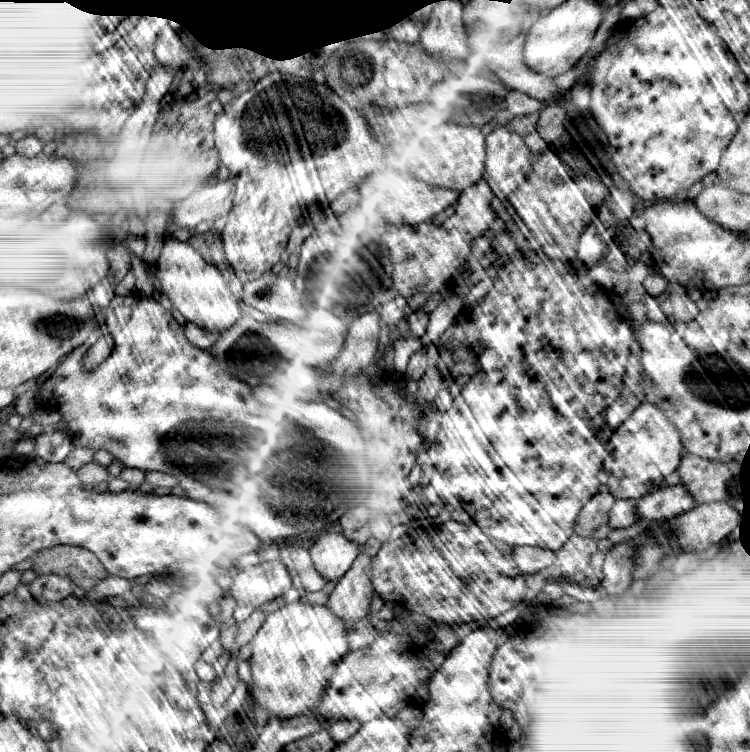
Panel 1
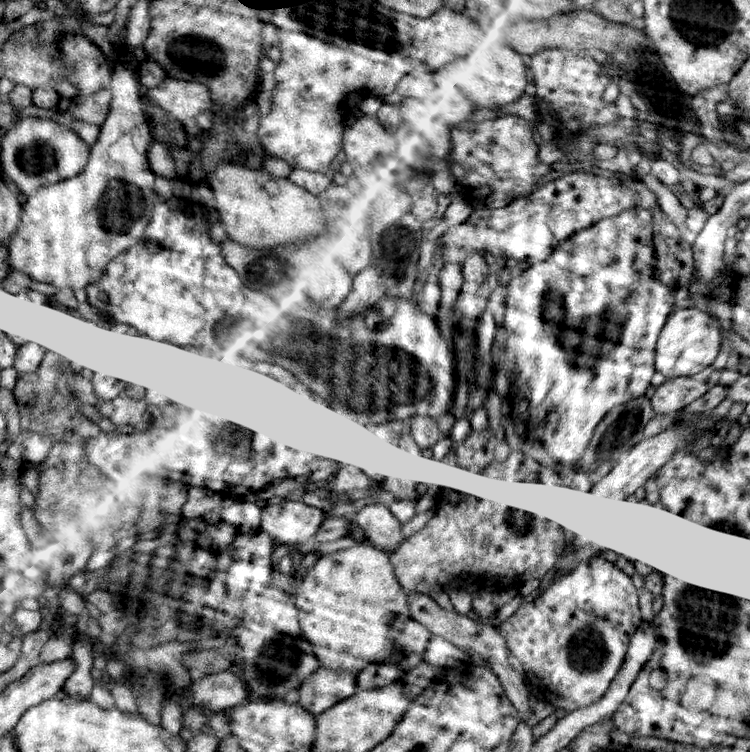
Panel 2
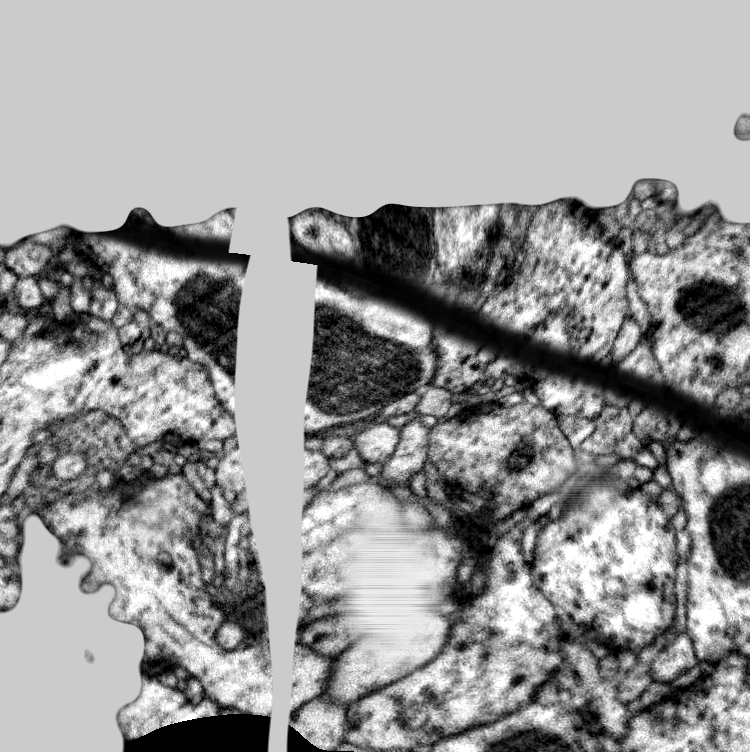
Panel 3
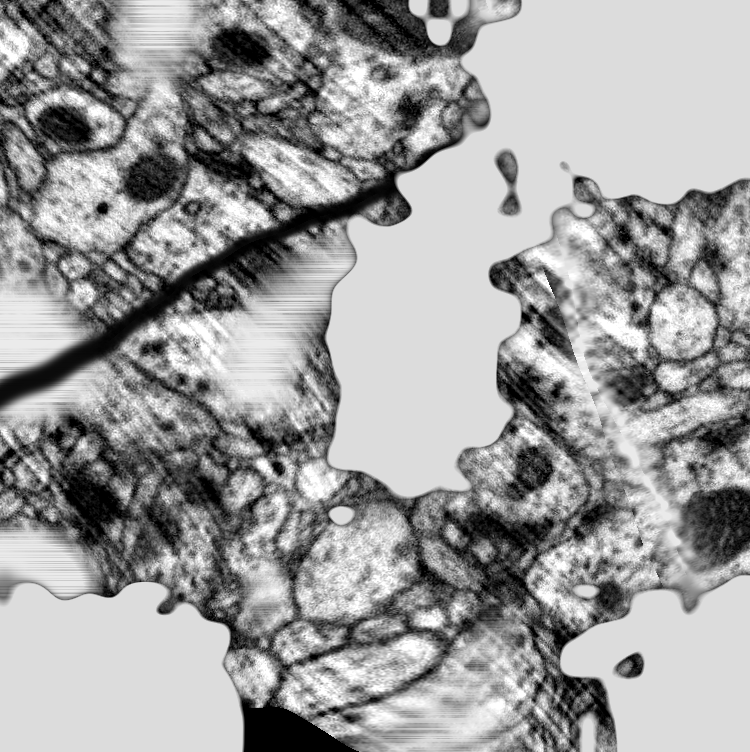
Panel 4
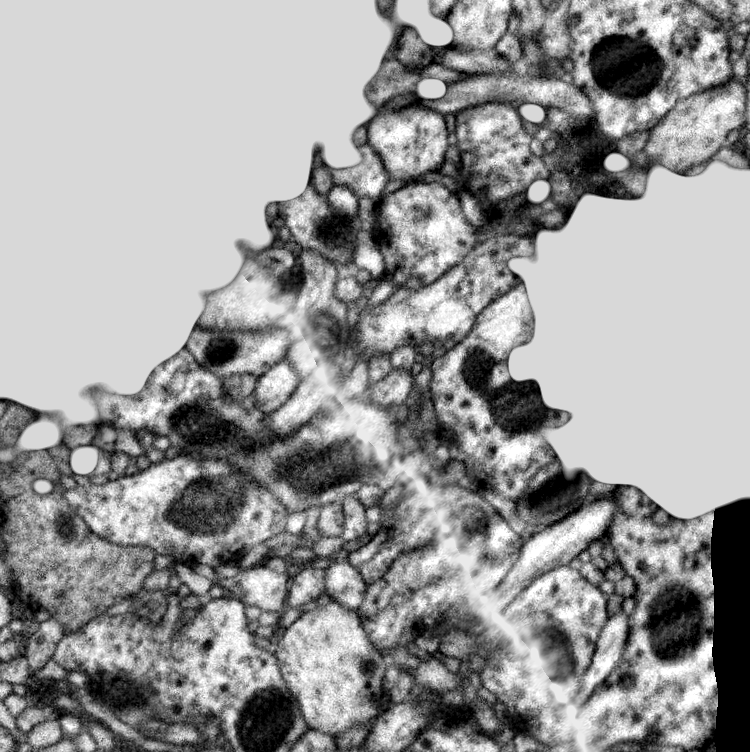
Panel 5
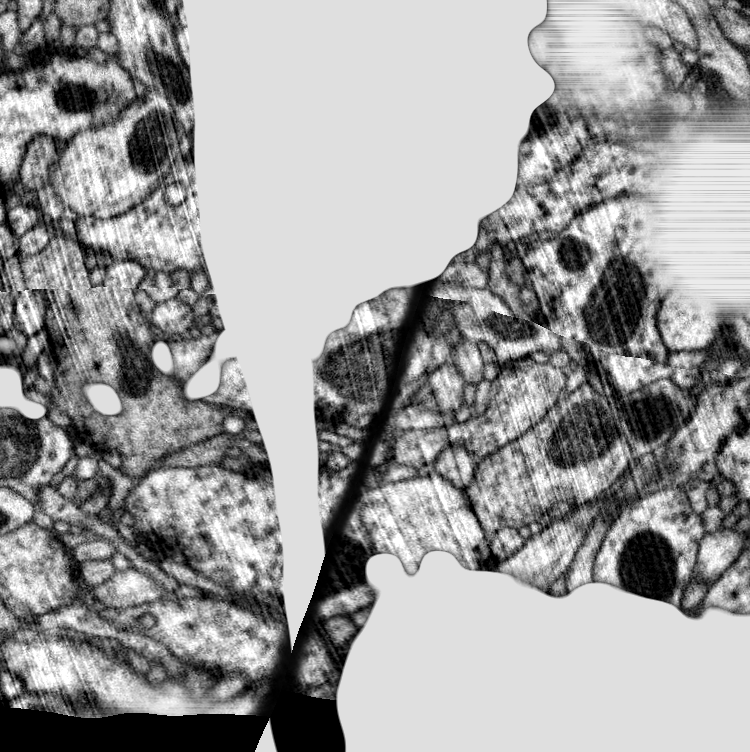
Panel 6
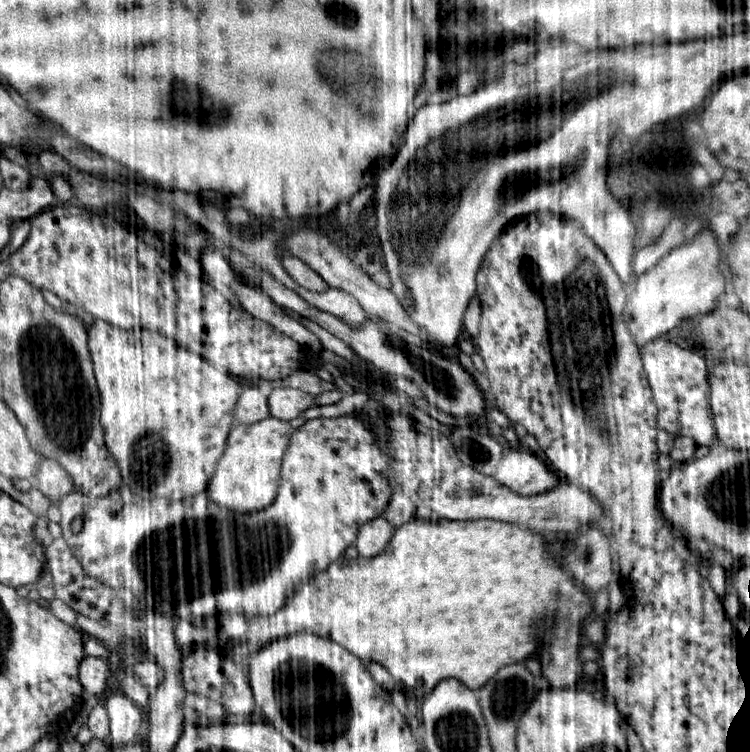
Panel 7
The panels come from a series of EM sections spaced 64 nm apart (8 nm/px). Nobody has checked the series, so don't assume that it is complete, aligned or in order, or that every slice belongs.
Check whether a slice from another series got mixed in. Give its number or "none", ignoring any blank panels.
7

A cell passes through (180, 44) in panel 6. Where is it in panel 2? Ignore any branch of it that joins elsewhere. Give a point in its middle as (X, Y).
(181, 99)

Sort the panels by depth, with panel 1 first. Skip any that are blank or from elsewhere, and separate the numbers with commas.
1, 3, 4, 2, 5, 6

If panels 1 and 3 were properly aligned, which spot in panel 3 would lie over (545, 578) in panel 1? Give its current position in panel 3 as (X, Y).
(587, 446)

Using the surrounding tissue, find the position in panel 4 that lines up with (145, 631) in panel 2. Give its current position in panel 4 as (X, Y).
(152, 566)

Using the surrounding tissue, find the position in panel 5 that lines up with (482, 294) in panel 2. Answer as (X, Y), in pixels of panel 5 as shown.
(408, 373)

